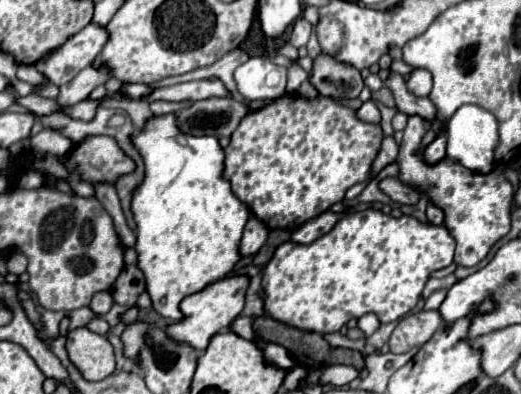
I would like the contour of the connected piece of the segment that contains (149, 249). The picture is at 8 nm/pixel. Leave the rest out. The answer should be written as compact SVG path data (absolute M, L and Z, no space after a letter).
M167 114L151 118L145 128L137 136L133 136L133 144L145 160L145 180L135 190L131 202L131 210L137 222L137 266L145 274L153 310L163 318L177 322L181 320L179 304L185 296L191 296L211 282L225 278L241 260L239 244L243 228L249 220L249 208L241 200L237 200L237 196L231 192L229 182L221 178L223 148L219 146L215 136L191 136L187 138L187 144L179 144L175 116Z

